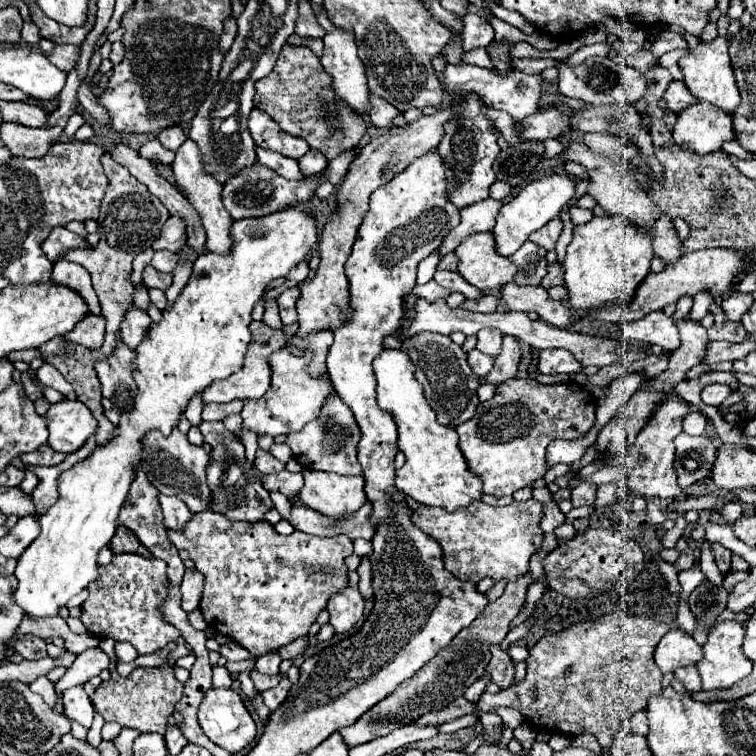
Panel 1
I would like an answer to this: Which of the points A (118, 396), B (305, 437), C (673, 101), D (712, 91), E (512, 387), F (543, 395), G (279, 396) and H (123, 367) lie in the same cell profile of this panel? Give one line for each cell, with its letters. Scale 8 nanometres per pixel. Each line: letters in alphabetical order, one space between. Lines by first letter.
A H
B
C
D
E F
G

